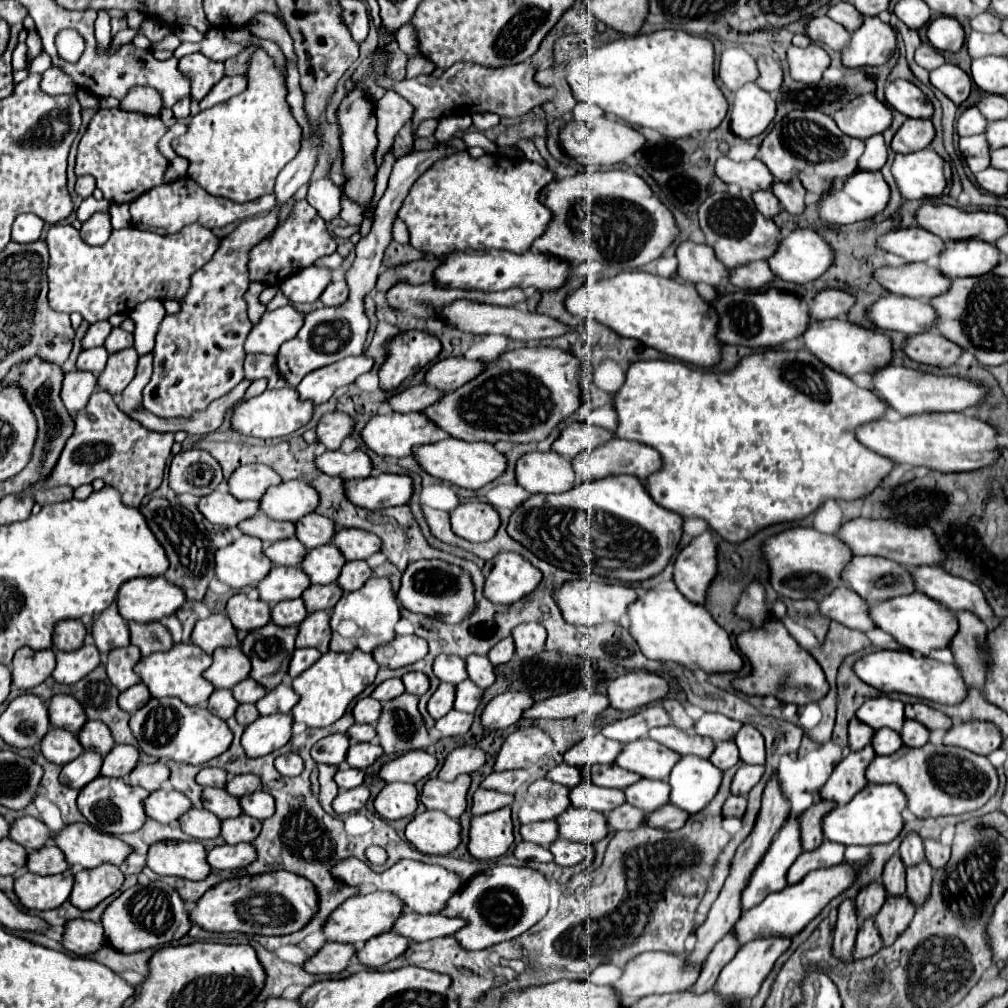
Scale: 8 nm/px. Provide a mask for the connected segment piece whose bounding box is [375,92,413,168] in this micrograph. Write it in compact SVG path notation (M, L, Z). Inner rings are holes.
M387 92L377 104L375 104L375 116L377 116L377 150L375 150L375 164L381 168L381 162L385 154L393 148L393 140L401 126L413 118L413 106L399 98L395 92Z

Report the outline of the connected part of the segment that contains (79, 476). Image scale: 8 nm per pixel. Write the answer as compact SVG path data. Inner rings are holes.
M95 392L85 412L77 412L73 416L75 434L71 436L71 440L67 440L63 456L59 458L59 464L55 466L51 480L43 480L39 488L53 488L65 484L79 488L99 478L107 486L117 488L123 494L123 502L135 508L141 504L145 494L159 488L173 446L171 434L151 432L143 428L139 422L131 420L125 412L117 408L109 392Z

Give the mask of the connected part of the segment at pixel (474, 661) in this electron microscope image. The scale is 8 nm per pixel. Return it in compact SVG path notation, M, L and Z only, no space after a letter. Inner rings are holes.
M469 656L467 660L467 672L469 672L469 678L479 686L479 688L489 688L493 682L495 682L495 670L493 670L493 664L489 662L487 656Z

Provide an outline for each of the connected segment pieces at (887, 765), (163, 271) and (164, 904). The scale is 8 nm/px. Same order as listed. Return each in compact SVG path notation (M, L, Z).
M931 742L921 748L903 746L891 756L877 756L867 768L867 780L873 784L899 784L899 788L903 788L907 794L909 810L917 818L959 816L975 812L991 796L995 796L999 788L997 770L985 756L957 746L935 746Z
M57 224L45 236L49 248L49 306L57 312L79 312L95 324L113 314L127 314L145 300L177 300L187 296L191 276L217 252L221 238L209 228L191 224L179 234L159 236L133 226L113 230L103 246L89 246L71 224Z
M149 882L149 886L135 886L125 890L109 904L103 914L103 928L109 944L119 952L139 952L147 948L161 948L169 942L181 940L191 930L191 918L185 902L167 882Z

